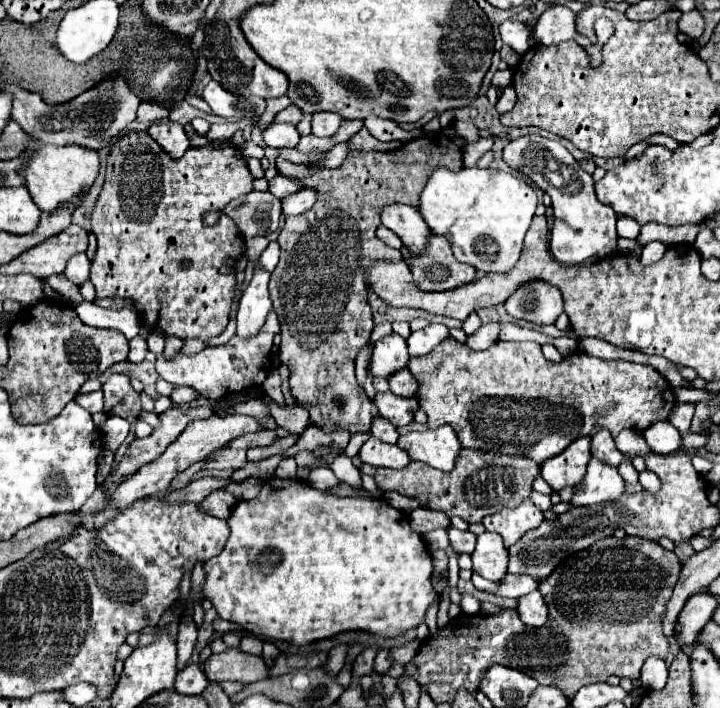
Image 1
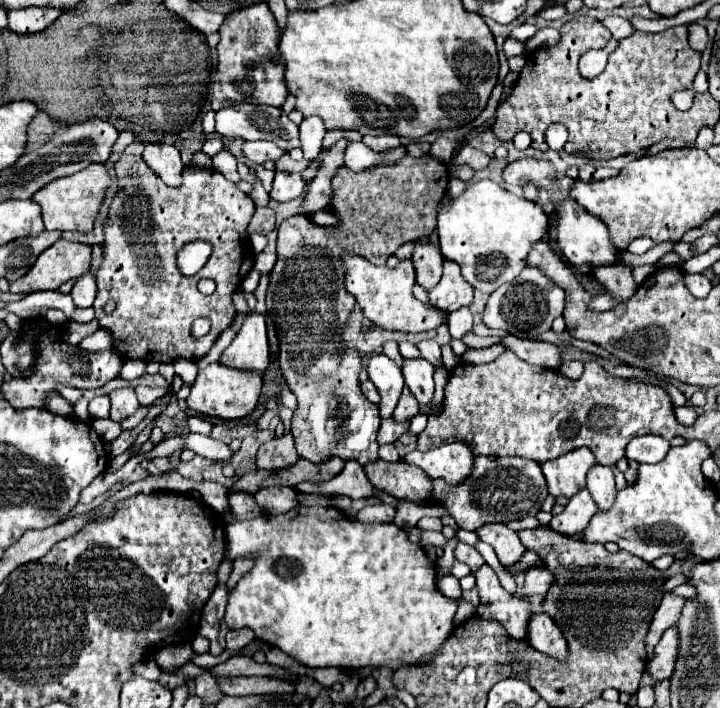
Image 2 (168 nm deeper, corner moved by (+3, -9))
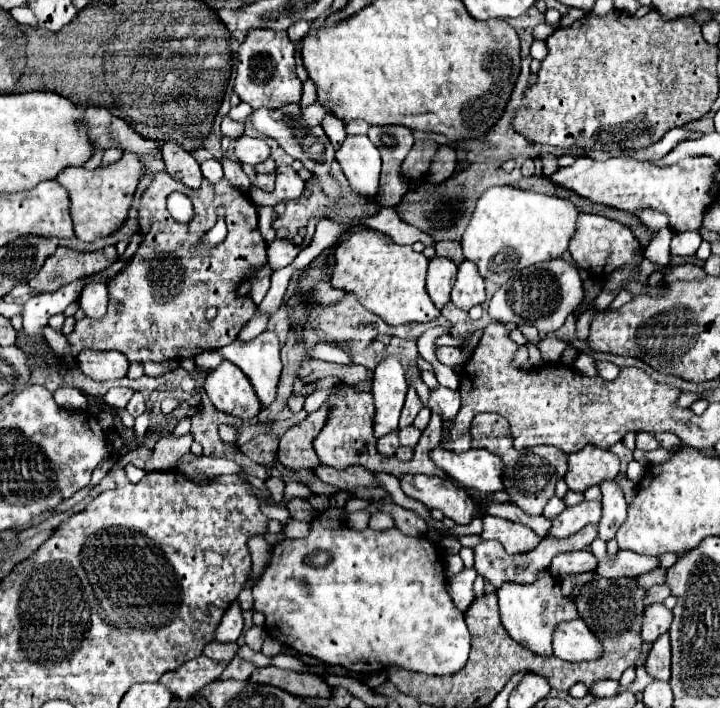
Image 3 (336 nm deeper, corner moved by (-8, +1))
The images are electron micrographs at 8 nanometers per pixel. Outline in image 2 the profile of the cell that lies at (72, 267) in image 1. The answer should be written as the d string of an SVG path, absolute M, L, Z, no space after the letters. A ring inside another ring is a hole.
M84 274L72 288L72 298L76 308L90 308L96 298L96 280L92 274Z

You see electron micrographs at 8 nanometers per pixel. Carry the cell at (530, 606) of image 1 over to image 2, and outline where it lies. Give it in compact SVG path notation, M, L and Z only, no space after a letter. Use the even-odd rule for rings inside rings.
M536 614L530 620L530 624L528 624L528 642L536 650L540 650L540 652L544 652L544 654L548 654L552 658L556 658L562 664L568 658L566 638L564 638L564 634L560 632L560 628L552 622L552 618L548 614Z

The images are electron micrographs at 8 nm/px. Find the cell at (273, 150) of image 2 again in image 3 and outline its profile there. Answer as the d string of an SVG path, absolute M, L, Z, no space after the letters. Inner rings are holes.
M241 136L235 142L235 154L241 162L245 164L259 164L269 158L271 146L263 138L251 138L251 136Z

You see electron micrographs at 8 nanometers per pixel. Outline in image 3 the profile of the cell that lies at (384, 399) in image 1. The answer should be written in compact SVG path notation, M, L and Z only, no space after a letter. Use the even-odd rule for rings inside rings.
M395 428L393 432L389 432L387 436L381 436L377 440L377 450L385 456L391 456L395 452L395 448L399 448L399 428Z

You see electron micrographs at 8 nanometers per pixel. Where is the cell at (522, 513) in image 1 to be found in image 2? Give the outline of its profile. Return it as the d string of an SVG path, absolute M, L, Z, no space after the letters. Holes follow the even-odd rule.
M504 524L480 526L480 530L476 530L476 534L482 542L486 542L494 548L502 566L512 566L514 562L520 560L520 556L526 550L524 544L520 542L520 538L516 536L516 532L506 528Z

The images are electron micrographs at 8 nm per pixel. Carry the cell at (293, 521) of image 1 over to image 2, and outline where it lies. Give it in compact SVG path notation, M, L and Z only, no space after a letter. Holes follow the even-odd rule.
M296 506L294 510L280 514L280 516L264 516L264 518L234 522L226 528L226 538L228 538L226 558L236 560L238 556L246 556L246 554L254 554L254 552L258 552L258 558L256 558L254 568L246 576L242 576L240 582L236 584L236 588L230 592L224 622L228 624L230 630L252 628L258 640L262 640L264 644L280 648L282 652L290 654L292 658L300 660L302 664L306 664L310 668L334 666L334 668L344 668L344 670L358 670L358 668L378 668L378 666L392 662L392 660L400 660L404 664L428 664L428 662L432 662L434 654L438 654L440 646L446 642L446 638L450 636L450 632L454 628L452 620L454 620L454 614L458 610L458 600L448 600L436 590L436 566L434 566L434 562L426 556L424 548L420 544L410 542L406 532L402 528L398 528L396 524L350 522L336 508Z

